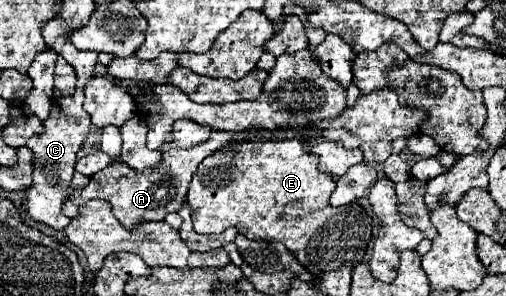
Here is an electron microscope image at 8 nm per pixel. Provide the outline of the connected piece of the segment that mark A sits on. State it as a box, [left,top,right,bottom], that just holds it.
[63,129,257,229]

